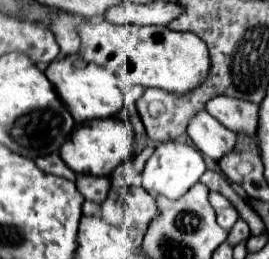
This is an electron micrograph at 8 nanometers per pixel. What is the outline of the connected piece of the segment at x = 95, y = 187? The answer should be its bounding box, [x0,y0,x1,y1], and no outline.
[76,174,110,204]

